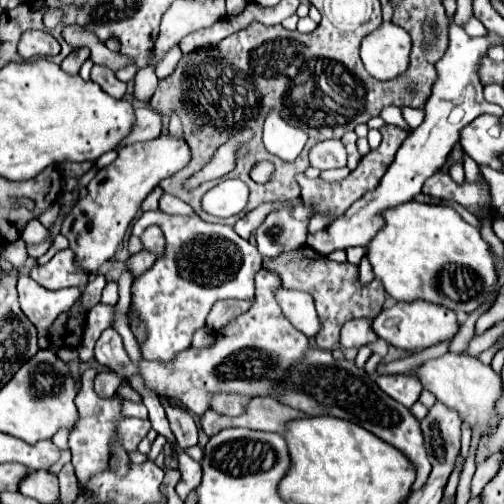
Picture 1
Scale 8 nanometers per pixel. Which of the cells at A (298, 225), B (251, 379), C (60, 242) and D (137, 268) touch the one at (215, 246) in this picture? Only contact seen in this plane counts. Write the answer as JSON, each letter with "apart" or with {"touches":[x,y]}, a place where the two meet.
{"A":{"touches":[259,252]},"B":{"touches":[169,361]},"C":"apart","D":{"touches":[145,271]}}

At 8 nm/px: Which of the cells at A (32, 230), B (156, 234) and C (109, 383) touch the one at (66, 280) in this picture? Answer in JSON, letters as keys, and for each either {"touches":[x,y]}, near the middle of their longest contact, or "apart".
{"A":"apart","B":"apart","C":"apart"}

